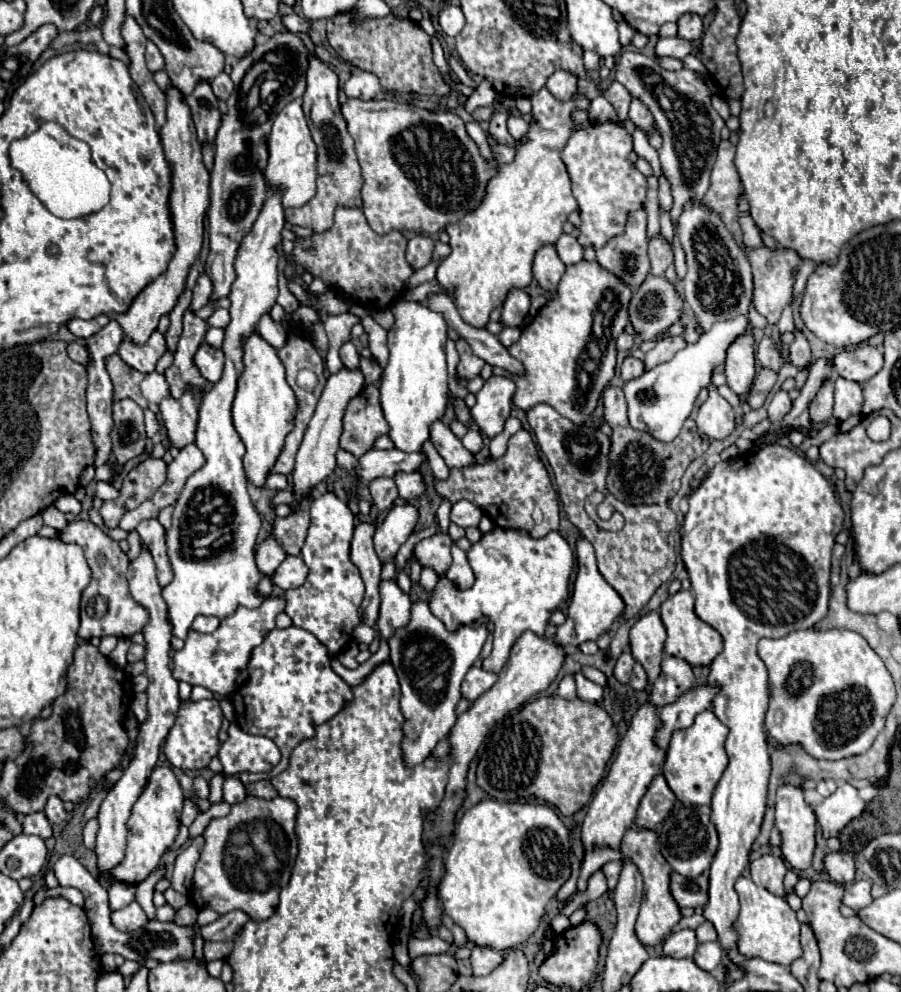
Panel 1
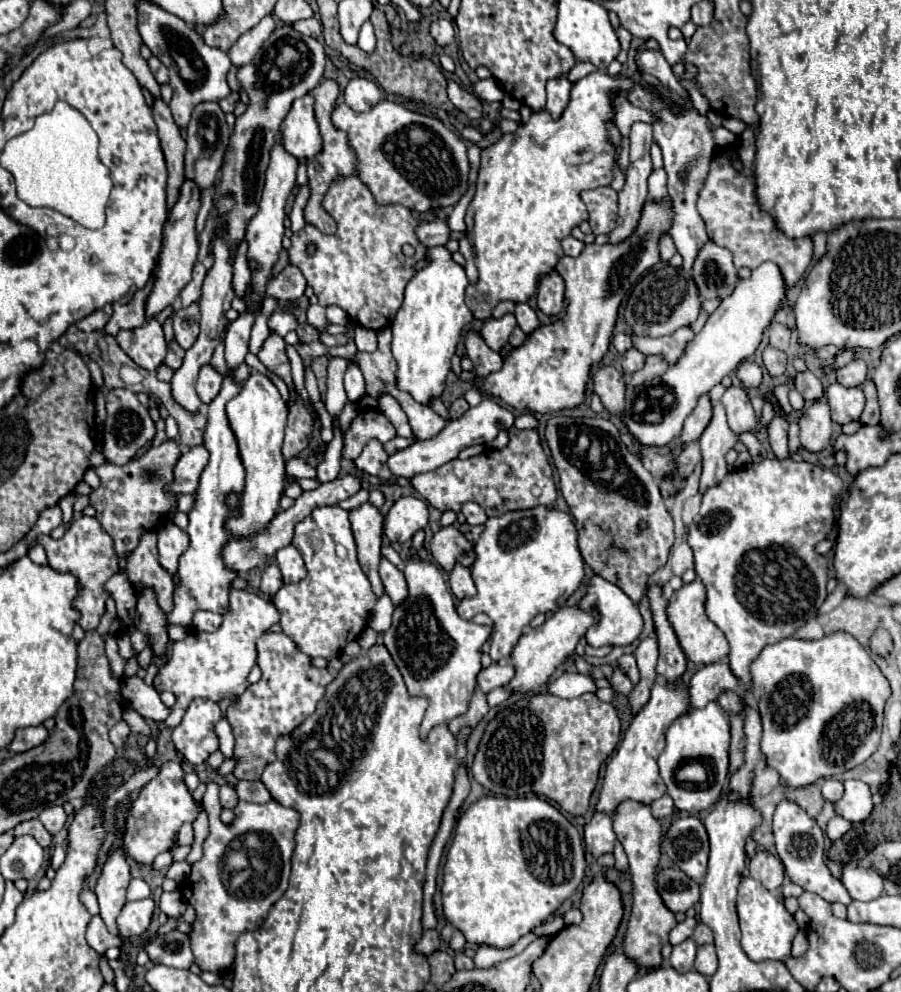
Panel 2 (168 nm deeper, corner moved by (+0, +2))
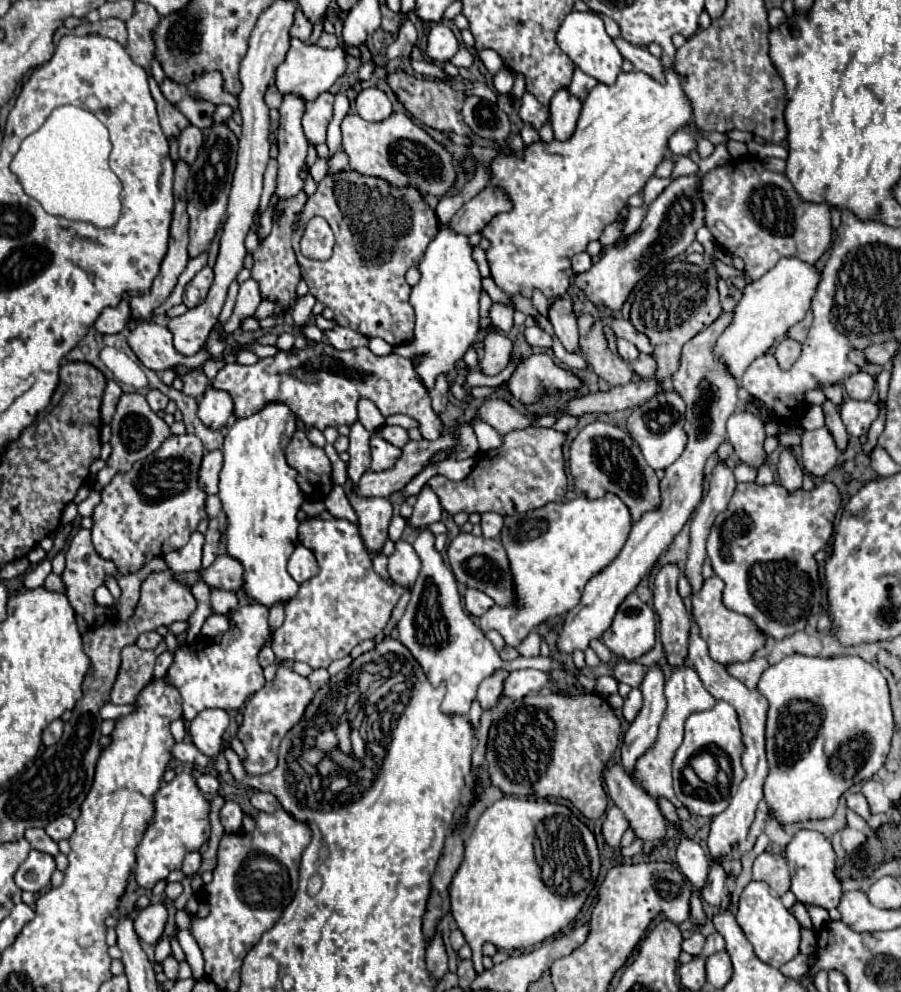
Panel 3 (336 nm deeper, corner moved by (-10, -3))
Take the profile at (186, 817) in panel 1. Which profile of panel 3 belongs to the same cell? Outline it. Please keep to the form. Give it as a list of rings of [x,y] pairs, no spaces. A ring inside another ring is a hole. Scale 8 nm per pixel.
[[[194,851],[194,853],[186,855],[184,865],[182,865],[182,873],[184,873],[184,877],[192,877],[192,875],[198,871],[198,867],[200,867],[200,853]]]

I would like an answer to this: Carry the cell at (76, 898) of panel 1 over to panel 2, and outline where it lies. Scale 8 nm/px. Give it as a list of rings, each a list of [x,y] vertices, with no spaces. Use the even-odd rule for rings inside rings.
[[[86,888],[84,892],[82,892],[82,904],[88,908],[88,912],[94,916],[94,914],[98,914],[98,900],[96,900],[96,894],[90,890],[90,888]]]

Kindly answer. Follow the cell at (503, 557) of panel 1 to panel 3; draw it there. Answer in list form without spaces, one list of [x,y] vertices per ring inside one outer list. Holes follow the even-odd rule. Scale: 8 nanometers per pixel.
[[[582,493],[566,503],[548,503],[546,507],[526,511],[522,515],[504,517],[500,541],[510,559],[520,607],[512,605],[502,609],[494,605],[480,617],[480,629],[496,629],[504,637],[506,645],[518,647],[534,625],[574,609],[580,603],[590,575],[602,571],[602,567],[618,555],[622,543],[626,543],[630,527],[630,511],[614,493],[606,493],[598,499],[590,499]]]

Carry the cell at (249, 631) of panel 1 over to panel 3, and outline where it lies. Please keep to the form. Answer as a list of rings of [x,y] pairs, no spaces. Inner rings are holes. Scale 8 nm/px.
[[[250,603],[232,613],[232,623],[226,635],[218,639],[202,639],[198,643],[180,647],[176,651],[174,663],[168,669],[168,683],[178,687],[182,695],[184,719],[192,721],[202,709],[218,707],[224,711],[240,709],[246,699],[264,687],[262,667],[258,663],[258,651],[270,635],[268,627],[268,609]]]

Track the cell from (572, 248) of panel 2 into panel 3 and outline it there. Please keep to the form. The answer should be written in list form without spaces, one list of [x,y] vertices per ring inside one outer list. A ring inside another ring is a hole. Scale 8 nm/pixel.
[[[578,253],[570,259],[570,265],[572,265],[572,271],[576,275],[580,275],[580,273],[586,273],[592,267],[592,259],[590,259],[588,253]]]

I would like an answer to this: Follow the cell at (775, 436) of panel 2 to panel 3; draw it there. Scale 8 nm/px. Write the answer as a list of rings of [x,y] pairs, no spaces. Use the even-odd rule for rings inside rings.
[[[784,449],[782,455],[780,455],[778,477],[780,477],[780,483],[788,489],[788,493],[794,493],[796,489],[802,487],[804,471],[802,471],[802,467],[796,463],[796,459],[794,459],[794,455],[792,455],[790,449]]]

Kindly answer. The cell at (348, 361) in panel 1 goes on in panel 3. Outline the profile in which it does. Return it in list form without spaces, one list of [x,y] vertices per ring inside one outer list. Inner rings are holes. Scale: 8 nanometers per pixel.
[[[362,399],[358,403],[358,415],[360,415],[360,423],[366,427],[368,433],[376,433],[378,429],[384,427],[384,417],[378,411],[378,407],[374,407],[374,403],[370,403],[368,399]]]

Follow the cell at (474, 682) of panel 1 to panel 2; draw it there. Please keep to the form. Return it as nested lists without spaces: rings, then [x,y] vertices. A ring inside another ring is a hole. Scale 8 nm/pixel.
[[[494,662],[488,668],[482,668],[478,672],[478,676],[476,676],[478,688],[482,692],[490,692],[490,690],[494,690],[498,686],[508,684],[510,678],[512,678],[512,674],[514,674],[514,670],[512,670],[510,664],[498,664],[498,662]]]

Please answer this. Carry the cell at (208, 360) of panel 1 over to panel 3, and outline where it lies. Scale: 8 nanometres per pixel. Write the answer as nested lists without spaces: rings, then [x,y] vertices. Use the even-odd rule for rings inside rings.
[[[208,387],[204,393],[200,405],[198,405],[198,417],[200,421],[214,431],[220,431],[228,425],[228,419],[232,415],[232,399],[226,395],[226,391],[218,391],[214,387]]]

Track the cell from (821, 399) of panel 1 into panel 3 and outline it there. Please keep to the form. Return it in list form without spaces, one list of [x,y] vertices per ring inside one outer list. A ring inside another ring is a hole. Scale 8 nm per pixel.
[[[826,427],[802,433],[802,467],[812,477],[824,477],[838,461],[838,447]]]

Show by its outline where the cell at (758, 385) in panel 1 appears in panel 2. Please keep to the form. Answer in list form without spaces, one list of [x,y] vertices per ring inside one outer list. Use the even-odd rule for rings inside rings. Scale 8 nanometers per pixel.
[[[766,346],[764,350],[764,368],[768,370],[768,374],[774,376],[782,376],[786,372],[786,354],[780,350],[772,350],[770,346]]]

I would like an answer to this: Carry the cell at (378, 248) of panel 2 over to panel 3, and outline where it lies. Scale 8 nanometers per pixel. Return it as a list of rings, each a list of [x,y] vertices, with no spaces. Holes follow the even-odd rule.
[[[340,171],[336,175],[326,175],[318,183],[316,193],[308,197],[300,213],[298,227],[292,233],[292,247],[300,263],[302,279],[308,283],[310,293],[334,311],[336,315],[334,319],[338,325],[350,327],[366,335],[368,339],[380,337],[392,347],[396,347],[414,339],[414,309],[408,303],[410,285],[406,283],[404,275],[410,267],[418,267],[430,239],[434,239],[436,233],[438,233],[436,213],[428,207],[428,203],[424,201],[422,193],[416,187],[394,187],[380,177],[360,175],[356,171]],[[314,215],[324,217],[336,235],[334,253],[328,261],[310,261],[300,253],[300,247],[298,247],[298,241],[304,233],[304,225]]]

